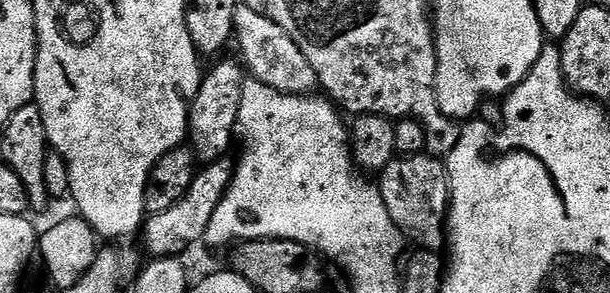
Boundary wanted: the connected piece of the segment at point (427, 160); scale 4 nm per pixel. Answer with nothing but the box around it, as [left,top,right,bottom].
[377,154,451,250]

